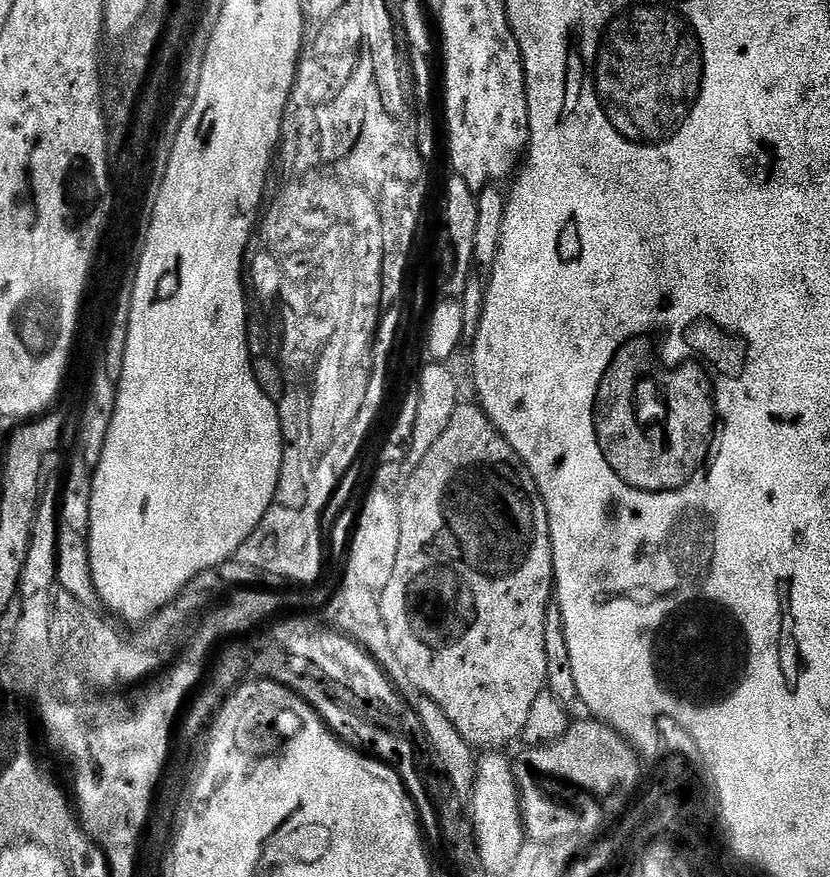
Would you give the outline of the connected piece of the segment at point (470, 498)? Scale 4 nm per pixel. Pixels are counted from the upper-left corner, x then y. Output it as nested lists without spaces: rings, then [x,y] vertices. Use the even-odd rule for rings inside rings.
[[[464,402],[456,409],[454,418],[450,418],[450,427],[442,434],[442,438],[438,438],[438,442],[434,442],[430,454],[424,456],[423,463],[407,477],[408,485],[404,493],[399,493],[401,540],[398,542],[394,570],[378,596],[379,619],[388,631],[388,644],[397,662],[404,667],[409,682],[421,692],[419,695],[431,700],[439,711],[444,712],[449,722],[457,728],[460,737],[471,744],[473,749],[500,750],[503,744],[510,743],[515,736],[516,739],[523,737],[526,718],[530,718],[530,706],[534,706],[534,698],[538,698],[538,694],[545,691],[547,685],[544,683],[548,680],[548,603],[551,605],[554,600],[552,538],[544,497],[536,489],[536,481],[524,465],[524,459],[505,442],[504,435],[495,428],[483,407],[473,404]],[[475,584],[476,608],[484,612],[484,620],[440,620],[440,596],[468,596]]]

